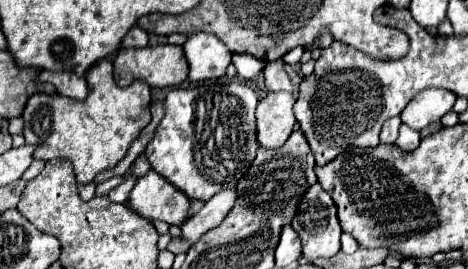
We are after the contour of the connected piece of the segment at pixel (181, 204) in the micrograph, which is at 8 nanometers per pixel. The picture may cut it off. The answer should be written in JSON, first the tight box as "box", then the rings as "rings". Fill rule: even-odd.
{"box":[128,171,190,225],"rings":[[[154,171],[140,177],[130,191],[128,207],[148,221],[166,221],[168,225],[182,225],[188,219],[190,199]]]}

